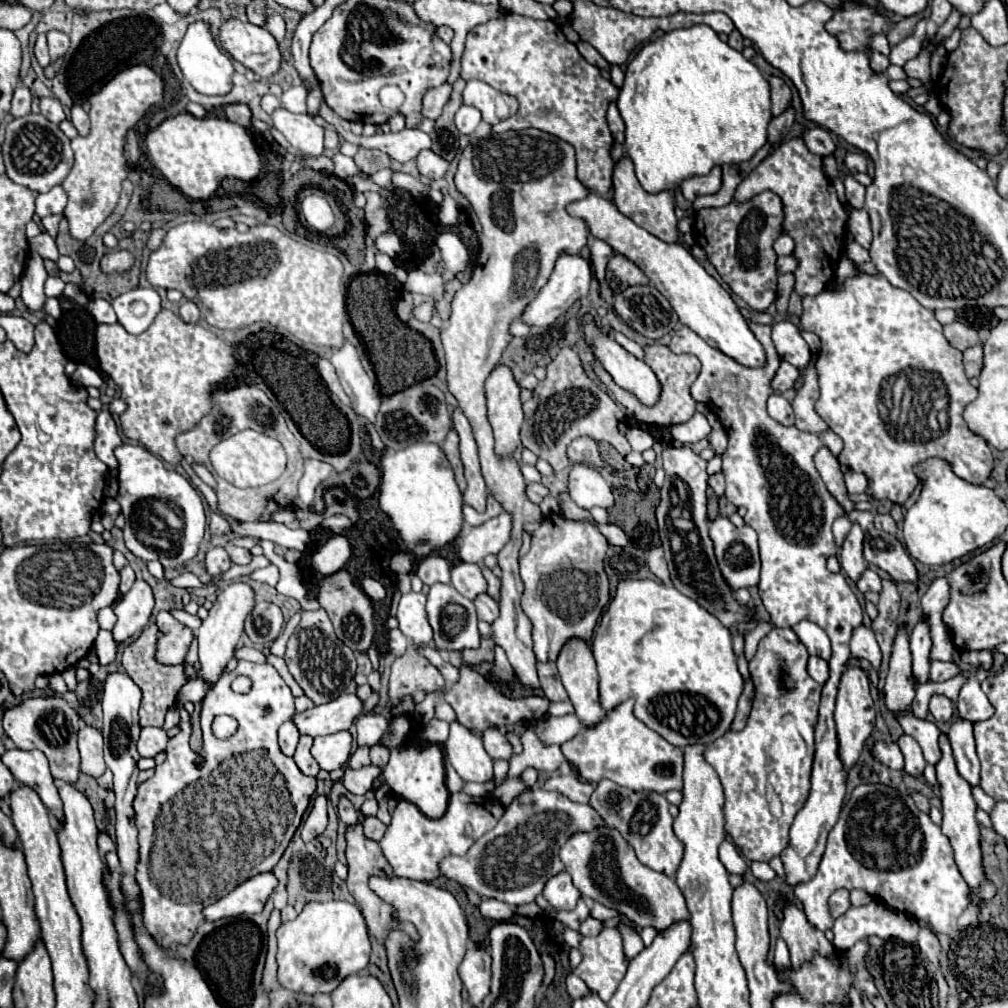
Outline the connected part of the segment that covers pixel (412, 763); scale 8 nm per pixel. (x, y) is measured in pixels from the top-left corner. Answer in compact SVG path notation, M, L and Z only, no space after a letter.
M433 743L425 749L415 747L395 747L391 751L391 759L383 769L383 781L403 799L415 803L427 817L437 819L445 813L449 791L445 787L445 765L443 765L443 749Z

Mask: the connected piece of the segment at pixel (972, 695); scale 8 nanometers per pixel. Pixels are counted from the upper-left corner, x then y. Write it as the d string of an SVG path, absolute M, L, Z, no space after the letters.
M961 669L959 673L967 679L961 687L961 693L957 697L957 711L961 715L961 719L967 719L971 723L979 723L979 721L987 721L993 717L995 709L991 707L987 695L983 693L981 689L981 681L984 681L987 677L993 677L1000 674L1003 671L965 671Z

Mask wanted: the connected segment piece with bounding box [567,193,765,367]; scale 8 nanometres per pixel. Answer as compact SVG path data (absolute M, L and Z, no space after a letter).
M595 193L571 203L567 211L573 217L585 219L593 237L607 241L615 253L625 255L627 259L637 263L637 267L645 271L649 281L667 297L679 321L695 331L703 341L707 341L711 347L719 349L727 357L735 359L743 367L765 367L765 349L749 329L749 323L741 315L737 303L679 243L665 243L657 239L643 227L635 225L629 217L619 213L611 201Z

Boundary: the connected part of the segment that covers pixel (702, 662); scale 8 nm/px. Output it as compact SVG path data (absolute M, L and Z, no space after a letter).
M621 581L617 585L617 595L611 599L607 613L603 615L599 627L595 629L593 637L593 657L597 661L599 669L599 695L601 695L601 707L609 713L617 705L621 705L627 699L635 699L635 715L639 721L643 721L649 729L657 731L665 741L669 741L675 747L687 747L687 745L711 745L715 739L725 735L731 729L731 723L735 719L737 711L737 701L743 691L743 677L737 669L737 657L733 651L733 633L715 617L711 615L705 607L701 607L697 601L681 595L675 587L665 587L657 581Z

